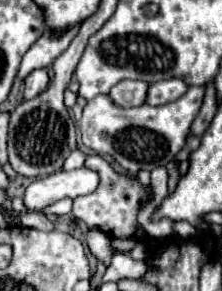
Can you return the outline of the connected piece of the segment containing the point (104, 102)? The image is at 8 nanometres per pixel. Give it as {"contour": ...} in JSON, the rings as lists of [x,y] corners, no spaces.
{"contour":[[[191,85],[185,91],[185,95],[181,95],[173,103],[159,107],[141,105],[141,107],[123,109],[115,105],[107,95],[97,95],[95,99],[87,101],[83,107],[83,115],[79,121],[83,143],[95,153],[109,155],[129,173],[139,173],[141,169],[151,171],[155,167],[165,167],[185,145],[189,125],[199,113],[203,105],[203,97],[205,97],[205,87]]]}

